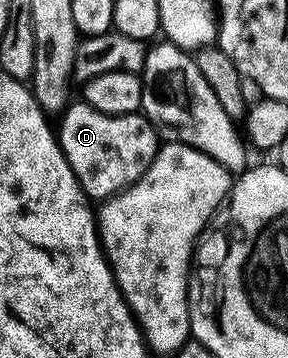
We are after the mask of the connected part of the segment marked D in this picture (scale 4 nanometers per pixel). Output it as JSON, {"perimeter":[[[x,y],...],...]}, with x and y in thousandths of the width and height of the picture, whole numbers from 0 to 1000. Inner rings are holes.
{"perimeter":[[[253,285],[222,304],[212,330],[212,358],[205,346],[212,427],[233,441],[260,497],[281,511],[281,525],[313,561],[361,564],[378,550],[424,536],[427,528],[455,522],[500,486],[510,464],[524,464],[524,453],[545,436],[552,369],[497,318],[458,313],[438,324],[389,324],[385,318],[358,318],[292,285],[271,285],[271,291]]]}

